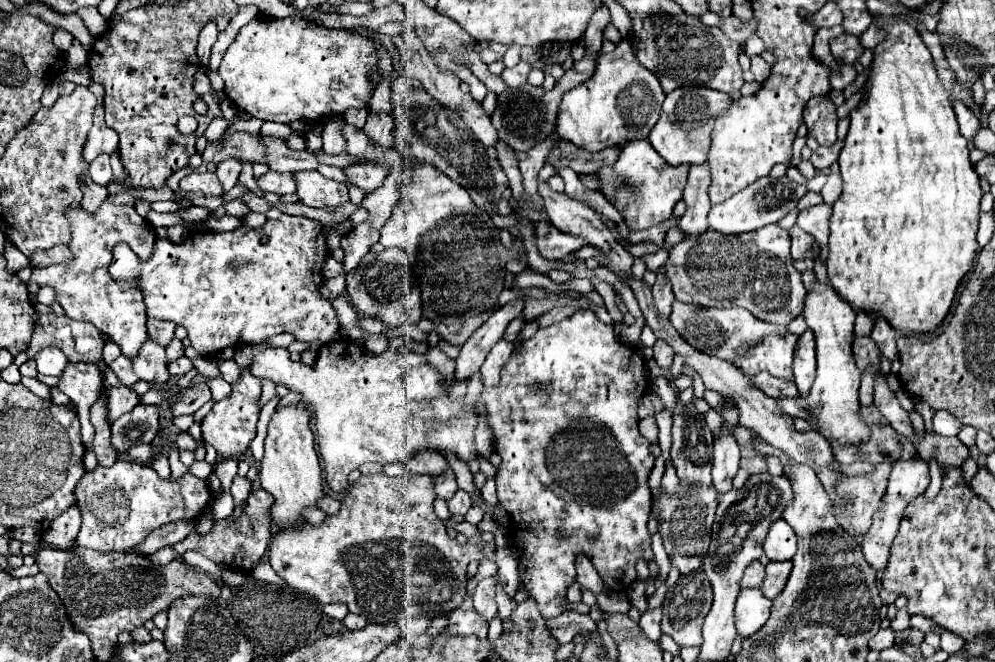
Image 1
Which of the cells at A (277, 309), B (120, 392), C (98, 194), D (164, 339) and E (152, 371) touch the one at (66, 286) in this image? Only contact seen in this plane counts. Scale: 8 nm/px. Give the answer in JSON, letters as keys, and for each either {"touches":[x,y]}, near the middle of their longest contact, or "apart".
{"A":{"touches":[127,280]},"B":"apart","C":{"touches":[97,208]},"D":{"touches":[146,328]},"E":{"touches":[138,349]}}

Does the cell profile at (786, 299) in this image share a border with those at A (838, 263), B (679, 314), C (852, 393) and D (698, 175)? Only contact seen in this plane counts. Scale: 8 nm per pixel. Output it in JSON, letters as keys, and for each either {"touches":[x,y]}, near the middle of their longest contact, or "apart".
{"A":"apart","B":{"touches":[730,307]},"C":{"touches":[803,304]},"D":{"touches":[697,234]}}

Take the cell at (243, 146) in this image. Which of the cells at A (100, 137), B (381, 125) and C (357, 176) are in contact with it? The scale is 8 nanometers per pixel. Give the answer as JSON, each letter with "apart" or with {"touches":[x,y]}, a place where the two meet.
{"A":"apart","B":"apart","C":"apart"}

